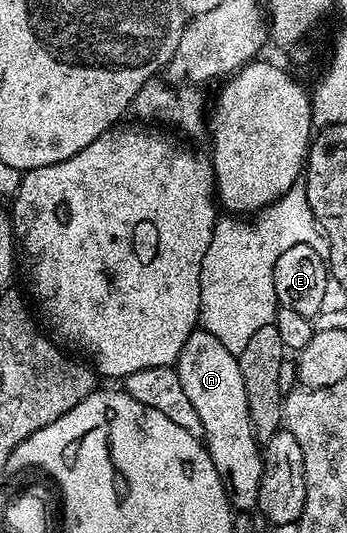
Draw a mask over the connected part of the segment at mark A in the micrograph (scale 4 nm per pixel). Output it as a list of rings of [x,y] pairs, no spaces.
[[[194,330],[187,342],[183,342],[183,350],[179,350],[175,370],[191,406],[195,406],[195,414],[199,414],[199,422],[203,422],[203,443],[211,462],[215,462],[215,470],[223,482],[229,503],[238,513],[248,508],[256,509],[263,448],[253,431],[247,390],[243,386],[243,374],[239,370],[237,357],[230,354],[215,334]]]

